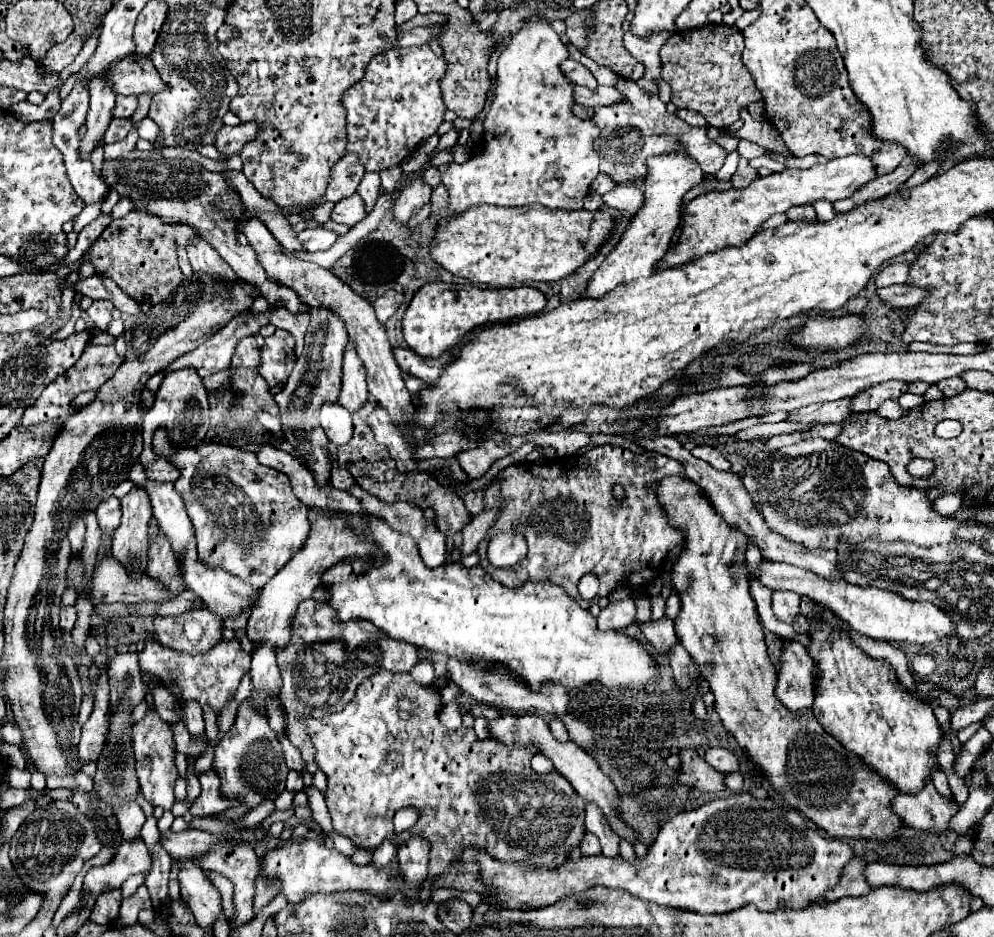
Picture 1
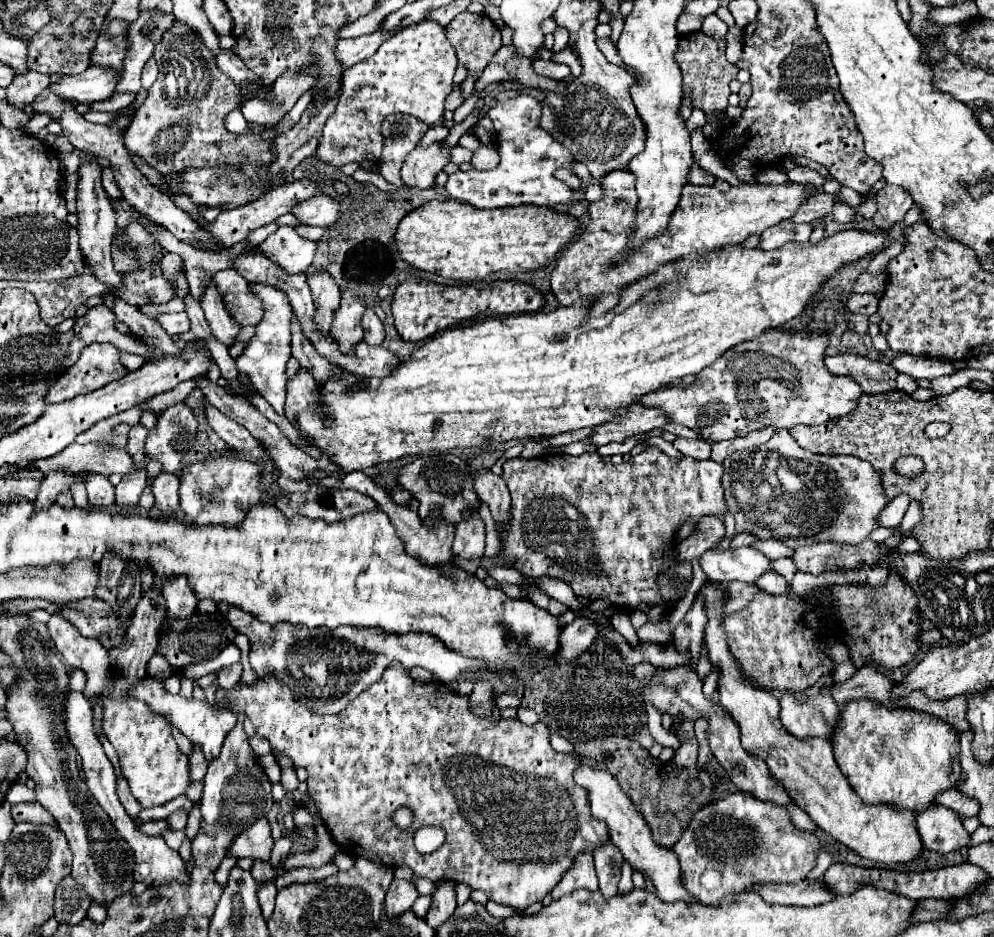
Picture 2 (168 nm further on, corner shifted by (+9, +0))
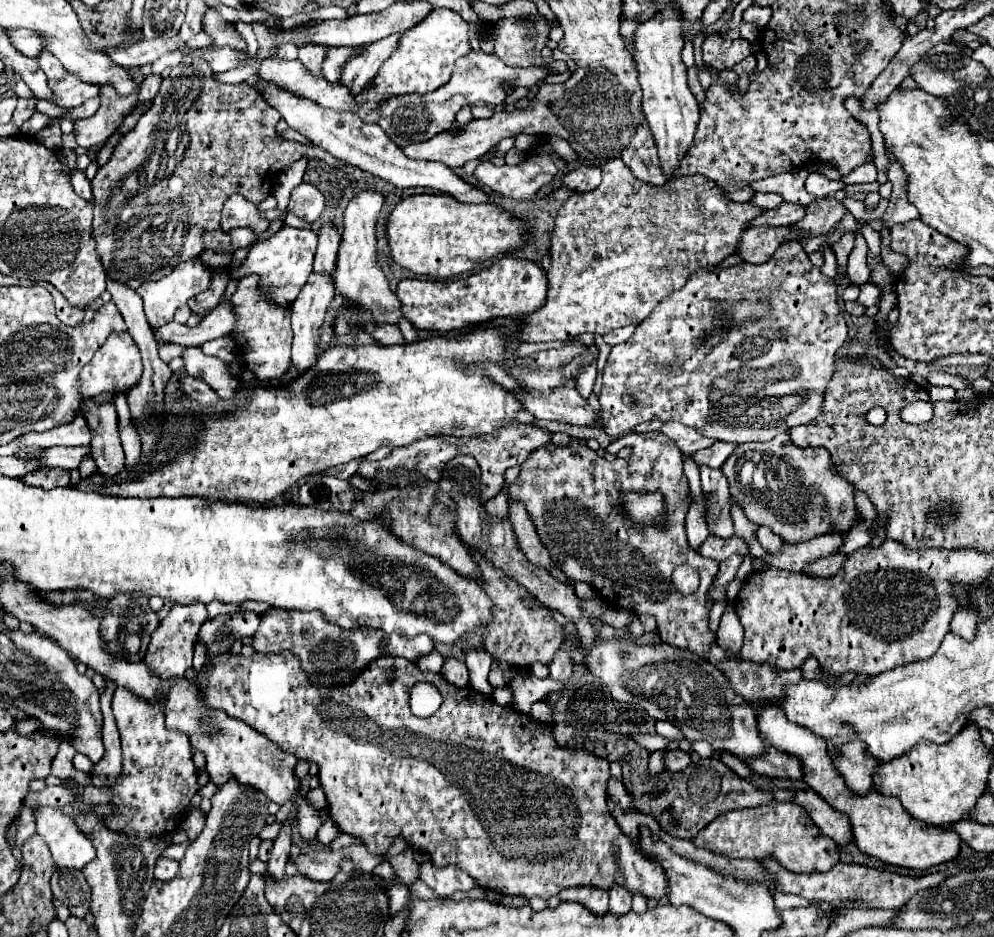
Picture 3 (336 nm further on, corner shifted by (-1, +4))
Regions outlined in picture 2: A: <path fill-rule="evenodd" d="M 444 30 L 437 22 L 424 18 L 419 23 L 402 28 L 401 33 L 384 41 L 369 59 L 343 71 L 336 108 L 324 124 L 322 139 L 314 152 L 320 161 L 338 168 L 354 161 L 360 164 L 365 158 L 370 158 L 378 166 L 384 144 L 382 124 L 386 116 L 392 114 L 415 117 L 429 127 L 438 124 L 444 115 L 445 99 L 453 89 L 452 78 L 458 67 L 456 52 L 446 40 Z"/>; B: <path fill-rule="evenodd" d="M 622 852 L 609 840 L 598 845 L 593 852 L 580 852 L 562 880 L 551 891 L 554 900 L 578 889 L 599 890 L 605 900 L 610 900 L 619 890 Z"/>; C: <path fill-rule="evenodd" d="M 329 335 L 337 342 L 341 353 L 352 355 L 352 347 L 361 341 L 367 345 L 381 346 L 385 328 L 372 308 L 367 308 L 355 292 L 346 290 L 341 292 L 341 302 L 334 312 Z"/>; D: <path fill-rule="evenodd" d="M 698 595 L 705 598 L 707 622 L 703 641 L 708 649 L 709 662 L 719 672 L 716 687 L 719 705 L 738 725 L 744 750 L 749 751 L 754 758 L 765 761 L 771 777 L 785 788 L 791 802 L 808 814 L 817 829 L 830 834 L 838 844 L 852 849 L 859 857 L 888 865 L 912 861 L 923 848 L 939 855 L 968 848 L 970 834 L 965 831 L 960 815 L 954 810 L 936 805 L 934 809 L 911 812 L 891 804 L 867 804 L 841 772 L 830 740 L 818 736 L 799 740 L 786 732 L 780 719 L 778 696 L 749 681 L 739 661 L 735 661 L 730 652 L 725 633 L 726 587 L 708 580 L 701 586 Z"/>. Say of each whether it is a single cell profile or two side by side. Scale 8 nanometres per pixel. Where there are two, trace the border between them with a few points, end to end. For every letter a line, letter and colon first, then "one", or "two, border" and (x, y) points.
A: one
B: two, border (593, 852), (592, 858), (599, 889)
C: two, border (367, 308), (360, 317), (363, 340)
D: two, border (915, 812), (914, 828), (923, 847)

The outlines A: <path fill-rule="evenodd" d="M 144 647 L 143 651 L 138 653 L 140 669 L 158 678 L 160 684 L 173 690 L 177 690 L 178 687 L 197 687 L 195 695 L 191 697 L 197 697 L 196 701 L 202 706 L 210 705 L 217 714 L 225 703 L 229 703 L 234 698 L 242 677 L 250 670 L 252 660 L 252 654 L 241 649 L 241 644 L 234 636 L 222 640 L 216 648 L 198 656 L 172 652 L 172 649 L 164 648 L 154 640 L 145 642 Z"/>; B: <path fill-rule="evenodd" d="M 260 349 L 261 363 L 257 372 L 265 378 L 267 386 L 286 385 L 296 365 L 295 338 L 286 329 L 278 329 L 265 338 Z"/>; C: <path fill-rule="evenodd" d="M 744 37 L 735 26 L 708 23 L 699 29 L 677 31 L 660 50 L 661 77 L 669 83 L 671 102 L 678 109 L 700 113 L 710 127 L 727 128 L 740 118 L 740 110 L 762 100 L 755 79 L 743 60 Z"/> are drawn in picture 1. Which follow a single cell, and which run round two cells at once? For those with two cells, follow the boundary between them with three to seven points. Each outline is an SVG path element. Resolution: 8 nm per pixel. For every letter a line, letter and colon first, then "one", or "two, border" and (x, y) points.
A: one
B: one
C: one

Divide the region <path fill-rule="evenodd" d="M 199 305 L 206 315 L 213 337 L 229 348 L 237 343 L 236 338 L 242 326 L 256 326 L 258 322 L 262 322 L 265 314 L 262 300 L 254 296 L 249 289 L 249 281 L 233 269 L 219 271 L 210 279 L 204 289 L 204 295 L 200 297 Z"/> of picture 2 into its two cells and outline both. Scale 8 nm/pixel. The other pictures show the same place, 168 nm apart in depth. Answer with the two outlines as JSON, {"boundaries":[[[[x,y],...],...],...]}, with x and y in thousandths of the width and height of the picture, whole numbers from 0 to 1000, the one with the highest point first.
{"boundaries":[[[[234,287],[220,289],[213,296],[233,338],[246,348],[258,348],[266,340],[264,320],[253,313],[251,300]]],[[[213,298],[207,304],[205,315],[201,317],[200,326],[207,336],[207,343],[211,347],[214,360],[230,371],[237,367],[237,361],[243,347],[229,332],[223,314]]]]}

